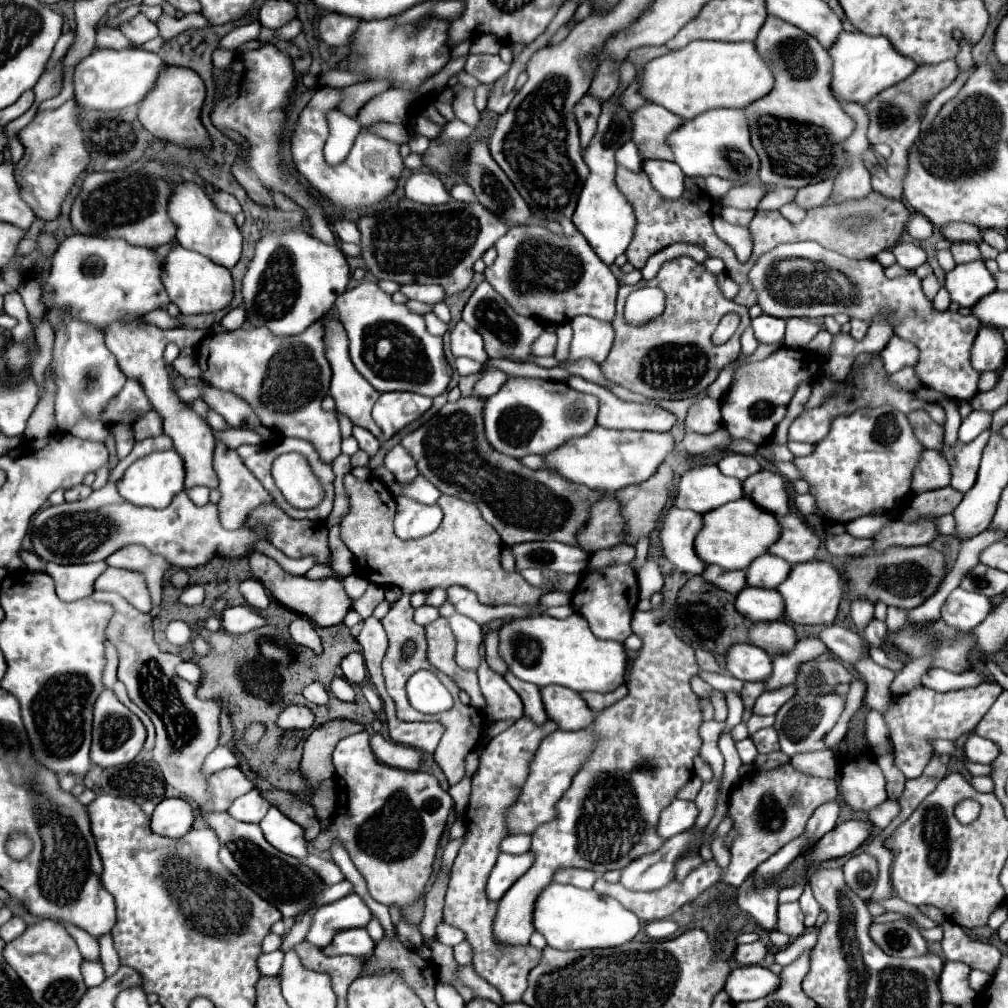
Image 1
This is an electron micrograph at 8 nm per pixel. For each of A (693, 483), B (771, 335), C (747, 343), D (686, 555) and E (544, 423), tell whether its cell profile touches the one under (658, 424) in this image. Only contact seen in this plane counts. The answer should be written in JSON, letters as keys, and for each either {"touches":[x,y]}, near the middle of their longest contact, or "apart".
{"A":"apart","B":"apart","C":"apart","D":"apart","E":{"touches":[589,393]}}

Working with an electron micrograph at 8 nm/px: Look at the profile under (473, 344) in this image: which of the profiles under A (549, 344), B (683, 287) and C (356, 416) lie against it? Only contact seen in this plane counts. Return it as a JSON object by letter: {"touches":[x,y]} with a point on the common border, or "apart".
{"A":"apart","B":"apart","C":"apart"}

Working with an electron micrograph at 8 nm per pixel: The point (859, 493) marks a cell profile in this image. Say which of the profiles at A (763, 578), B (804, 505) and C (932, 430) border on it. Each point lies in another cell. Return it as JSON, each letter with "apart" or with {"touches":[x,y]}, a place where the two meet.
{"A":"apart","B":{"touches":[814,500]},"C":{"touches":[914,433]}}

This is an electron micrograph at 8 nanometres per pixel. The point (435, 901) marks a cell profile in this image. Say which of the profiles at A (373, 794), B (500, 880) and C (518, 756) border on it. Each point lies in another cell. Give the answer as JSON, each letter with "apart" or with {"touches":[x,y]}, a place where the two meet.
{"A":{"touches":[423,902]},"B":"apart","C":{"touches":[445,896]}}

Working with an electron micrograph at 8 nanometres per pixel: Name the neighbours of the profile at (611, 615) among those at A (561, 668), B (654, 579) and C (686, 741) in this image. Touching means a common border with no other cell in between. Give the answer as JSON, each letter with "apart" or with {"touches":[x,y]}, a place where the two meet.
{"A":{"touches":[591,630]},"B":{"touches":[637,585]},"C":{"touches":[631,620]}}

